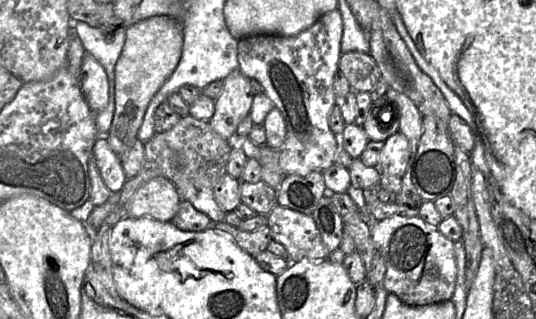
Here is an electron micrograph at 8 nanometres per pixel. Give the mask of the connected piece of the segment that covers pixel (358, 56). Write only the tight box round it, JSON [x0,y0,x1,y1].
[339,51,381,92]

